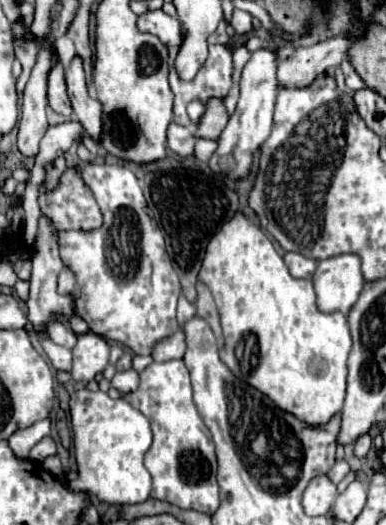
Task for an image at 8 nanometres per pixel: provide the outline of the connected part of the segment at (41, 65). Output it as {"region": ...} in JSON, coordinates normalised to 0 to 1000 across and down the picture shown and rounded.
{"region":[[[106,90],[54,192],[44,280],[60,299],[91,299],[91,291],[101,288],[101,272],[127,242],[117,208],[122,208],[122,139],[132,124],[137,124],[137,97]]]}

